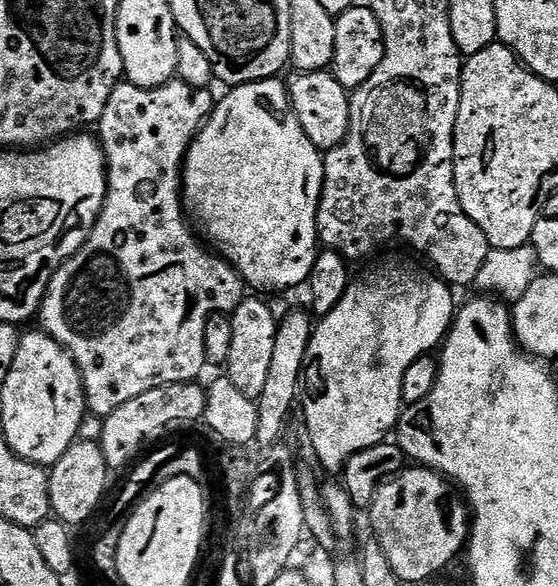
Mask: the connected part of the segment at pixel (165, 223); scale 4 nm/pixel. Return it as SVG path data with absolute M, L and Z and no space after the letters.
M121 80L113 88L113 94L109 96L109 104L105 104L105 112L99 117L97 141L103 147L103 157L107 159L107 195L93 232L85 240L83 247L53 276L37 315L37 322L43 325L40 326L42 333L48 334L53 340L60 342L68 354L74 358L75 363L79 365L79 375L83 381L83 395L87 401L87 408L92 415L96 414L96 419L108 418L113 412L117 412L117 408L121 408L121 404L129 404L129 400L150 392L152 388L161 388L165 384L195 382L198 374L207 366L205 324L209 324L209 316L230 315L231 311L236 310L245 297L245 283L242 276L224 258L219 257L200 241L183 208L181 189L183 157L195 139L195 133L199 131L200 126L206 122L212 112L211 92L207 88L198 90L178 80L169 81L152 90Z

